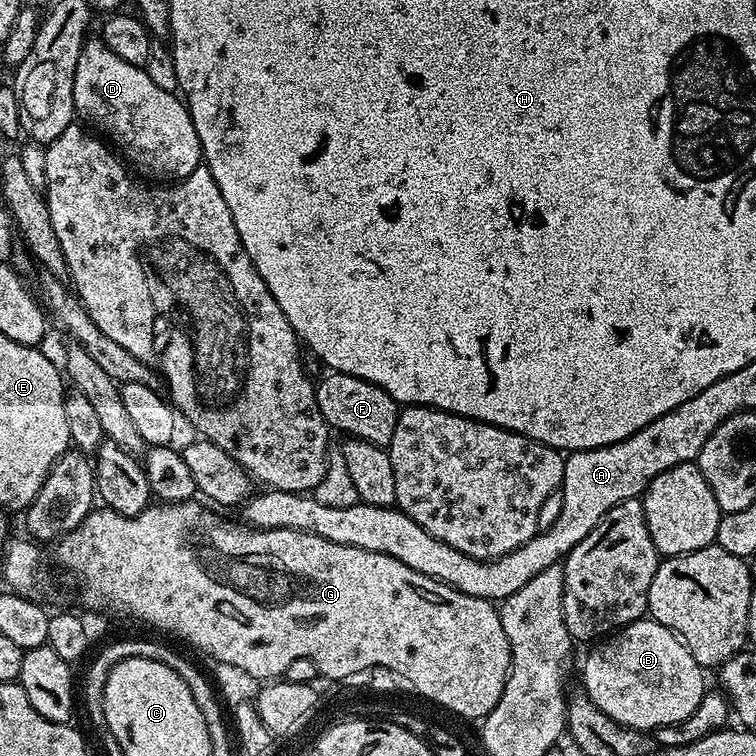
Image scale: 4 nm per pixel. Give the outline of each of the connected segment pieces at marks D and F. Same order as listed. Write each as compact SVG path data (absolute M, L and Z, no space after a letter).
M85 39L77 69L74 70L73 98L75 111L81 117L84 115L89 120L87 123L97 133L107 137L117 149L125 148L128 151L126 160L133 169L141 168L146 175L157 176L160 179L157 181L160 182L179 182L194 174L196 168L201 167L200 139L198 130L194 130L188 105L183 99L178 98L176 92L167 92L154 86L154 82L144 68L130 66L130 62L118 58L118 54L114 54L105 46L103 39Z
M329 371L328 376L315 381L318 410L322 410L322 418L329 429L345 432L345 437L356 437L368 443L387 446L390 438L394 438L394 426L400 417L400 408L396 400L386 394L384 388L366 382L362 378L354 378L350 374Z

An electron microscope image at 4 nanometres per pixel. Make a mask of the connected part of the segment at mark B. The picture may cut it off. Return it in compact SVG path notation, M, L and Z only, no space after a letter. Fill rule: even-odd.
M645 618L625 624L593 648L582 668L583 691L603 713L620 725L636 731L652 732L652 729L662 726L681 725L692 713L699 711L704 696L704 670L694 661L685 644L657 620Z

